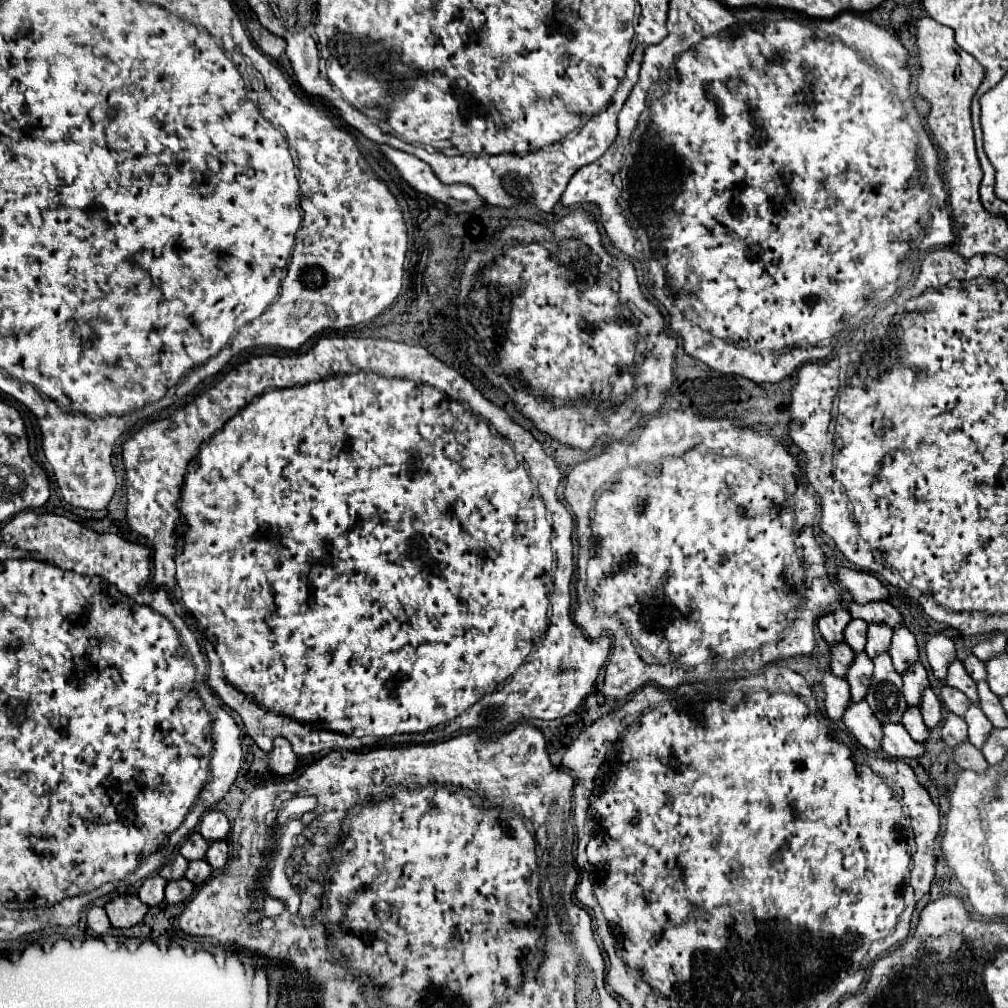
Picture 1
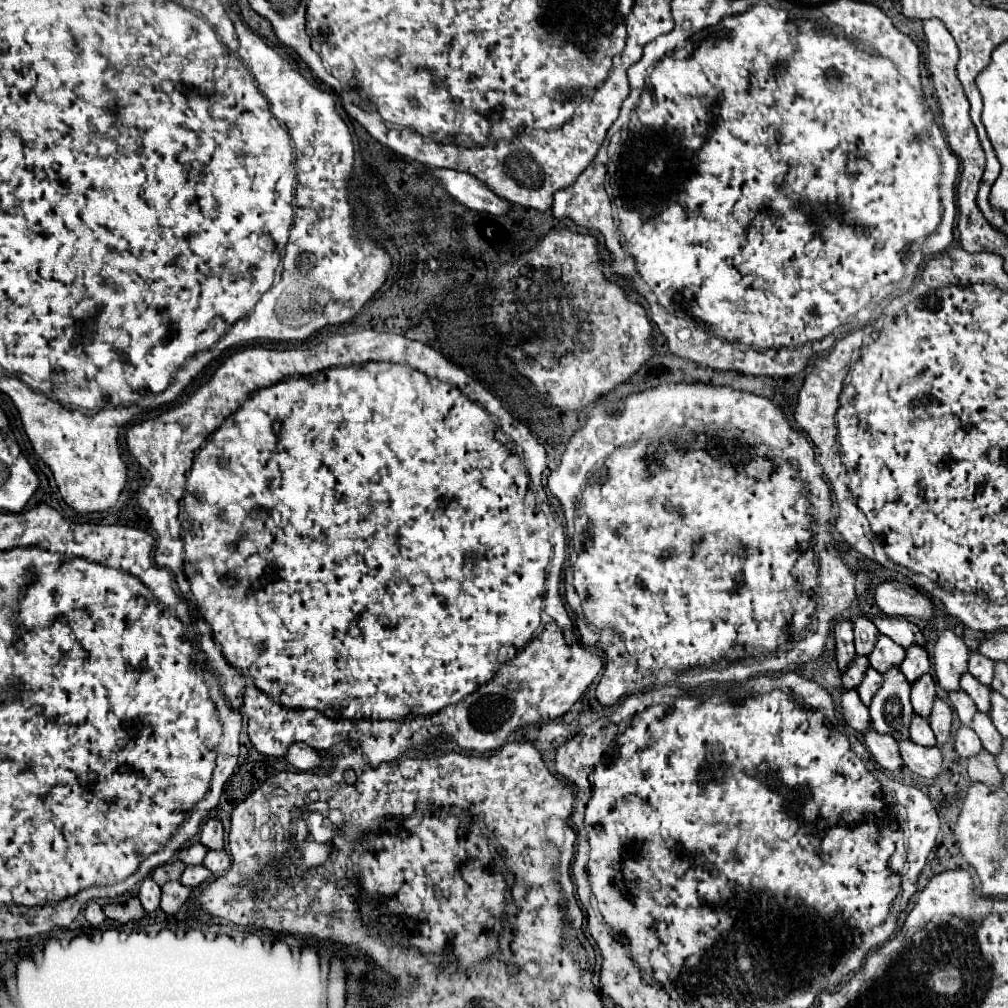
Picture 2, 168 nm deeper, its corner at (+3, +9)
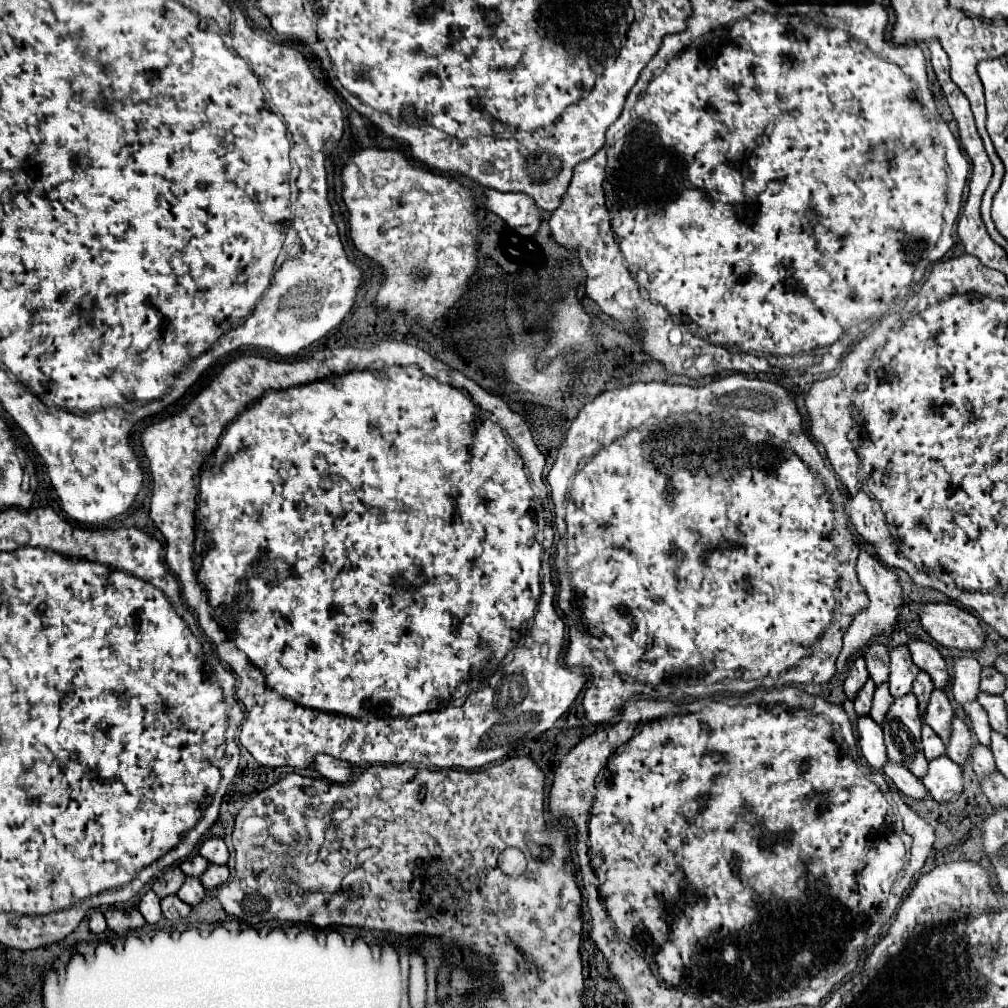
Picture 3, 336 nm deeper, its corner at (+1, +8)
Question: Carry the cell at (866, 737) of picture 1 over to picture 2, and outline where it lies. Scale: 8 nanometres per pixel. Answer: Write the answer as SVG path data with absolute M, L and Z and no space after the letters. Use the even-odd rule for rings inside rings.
M869 725L863 733L863 739L865 739L865 745L869 749L869 753L873 755L873 759L885 767L885 769L901 769L903 763L901 763L901 755L897 751L897 741L889 735L883 735L883 733L877 733L873 725Z

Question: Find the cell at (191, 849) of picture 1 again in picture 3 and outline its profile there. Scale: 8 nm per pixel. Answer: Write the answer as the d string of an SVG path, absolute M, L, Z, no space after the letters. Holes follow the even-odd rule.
M193 854L187 860L183 860L179 864L179 868L183 870L185 876L197 876L199 878L205 872L205 868L207 868L207 860L203 860L199 854Z

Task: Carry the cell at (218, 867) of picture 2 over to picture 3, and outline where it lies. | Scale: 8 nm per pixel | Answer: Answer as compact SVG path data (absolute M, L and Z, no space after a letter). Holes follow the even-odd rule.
M209 864L205 874L199 878L203 882L203 888L205 890L215 890L219 888L221 884L225 884L229 878L229 870L227 866L217 866L217 864Z

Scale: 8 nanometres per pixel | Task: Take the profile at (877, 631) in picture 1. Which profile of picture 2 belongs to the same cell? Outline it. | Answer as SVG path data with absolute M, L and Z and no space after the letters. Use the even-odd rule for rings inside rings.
M877 635L875 647L869 653L869 663L873 669L877 671L885 671L885 667L889 667L889 663L901 663L901 659L905 657L905 649L897 643L893 643L893 639L889 639L887 635Z

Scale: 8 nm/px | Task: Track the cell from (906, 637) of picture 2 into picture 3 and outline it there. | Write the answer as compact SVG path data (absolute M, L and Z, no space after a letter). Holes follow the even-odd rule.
M909 642L907 644L909 650L911 650L911 656L915 660L915 664L927 672L935 684L935 688L939 690L945 690L947 688L947 682L949 682L949 674L947 674L947 666L945 666L945 660L943 656L937 652L937 648L933 644L927 644L927 642Z

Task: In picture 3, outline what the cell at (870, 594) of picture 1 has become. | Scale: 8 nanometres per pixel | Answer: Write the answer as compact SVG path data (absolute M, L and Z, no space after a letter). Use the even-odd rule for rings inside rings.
M925 604L921 624L933 640L947 648L977 652L985 646L985 632L979 620L953 604Z

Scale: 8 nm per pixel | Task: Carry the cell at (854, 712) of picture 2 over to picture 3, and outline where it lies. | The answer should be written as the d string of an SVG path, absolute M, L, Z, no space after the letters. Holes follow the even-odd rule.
M869 716L859 718L859 748L871 768L881 772L887 764L887 752L885 752L885 742L883 742L883 730L879 724L875 724Z

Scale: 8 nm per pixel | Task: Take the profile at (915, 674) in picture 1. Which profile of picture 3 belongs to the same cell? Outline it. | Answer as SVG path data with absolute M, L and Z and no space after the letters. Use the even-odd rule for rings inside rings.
M933 690L931 702L929 702L927 712L923 716L923 722L935 730L935 734L943 740L945 746L951 736L951 720L953 720L953 708L949 704L949 698L943 692Z

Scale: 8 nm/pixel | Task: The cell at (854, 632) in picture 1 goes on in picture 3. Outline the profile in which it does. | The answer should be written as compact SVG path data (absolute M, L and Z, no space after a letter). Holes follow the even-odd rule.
M869 644L867 652L865 652L865 662L867 662L867 670L871 680L875 682L875 686L885 684L889 678L889 652L883 644Z

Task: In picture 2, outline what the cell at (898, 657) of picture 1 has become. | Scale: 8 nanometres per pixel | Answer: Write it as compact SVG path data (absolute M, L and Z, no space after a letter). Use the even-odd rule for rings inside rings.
M911 645L905 649L905 659L899 665L901 673L907 677L909 683L913 683L915 679L919 679L921 675L925 675L929 671L929 657L927 651L919 645Z

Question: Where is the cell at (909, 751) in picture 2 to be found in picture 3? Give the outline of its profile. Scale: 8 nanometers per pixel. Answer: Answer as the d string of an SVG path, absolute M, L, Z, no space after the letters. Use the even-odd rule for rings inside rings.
M939 756L939 760L931 760L929 772L921 782L925 784L931 798L939 804L951 804L963 792L963 772L947 756Z

